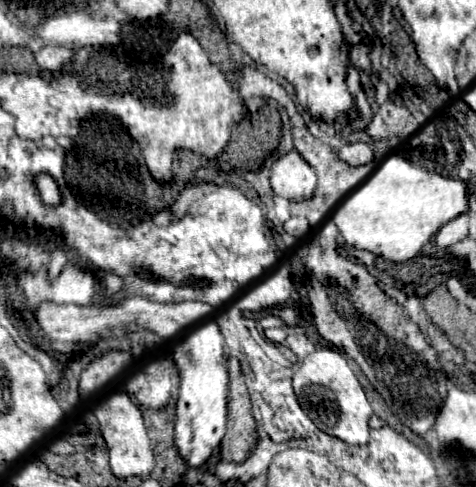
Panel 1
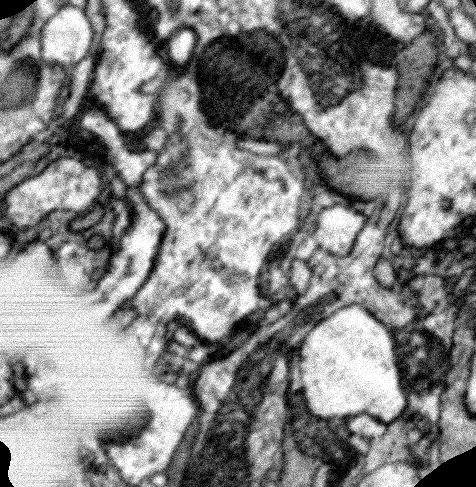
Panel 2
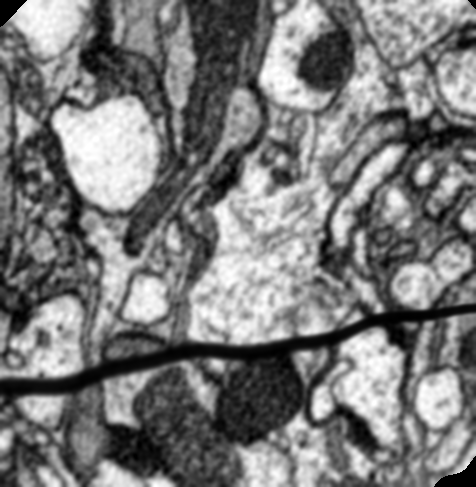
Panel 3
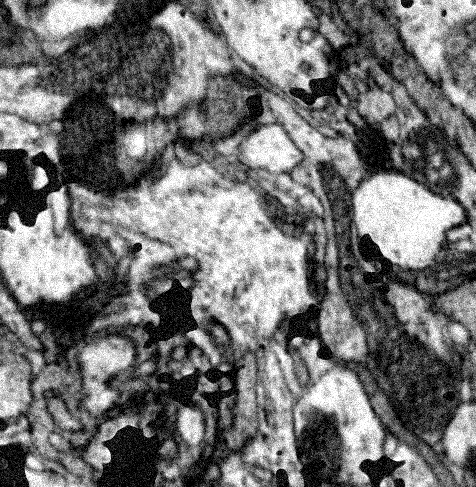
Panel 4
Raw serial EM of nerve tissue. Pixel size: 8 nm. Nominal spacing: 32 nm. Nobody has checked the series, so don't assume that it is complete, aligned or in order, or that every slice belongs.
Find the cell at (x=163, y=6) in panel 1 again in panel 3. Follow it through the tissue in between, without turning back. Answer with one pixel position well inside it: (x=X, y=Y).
(x=127, y=486)

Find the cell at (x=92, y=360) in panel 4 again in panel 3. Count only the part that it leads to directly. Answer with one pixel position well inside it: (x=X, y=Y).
(x=421, y=285)

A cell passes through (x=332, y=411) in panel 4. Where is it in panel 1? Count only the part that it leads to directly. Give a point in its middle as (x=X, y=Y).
(x=331, y=395)

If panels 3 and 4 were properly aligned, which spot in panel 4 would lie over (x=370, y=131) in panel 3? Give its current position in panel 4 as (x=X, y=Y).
(x=252, y=425)

